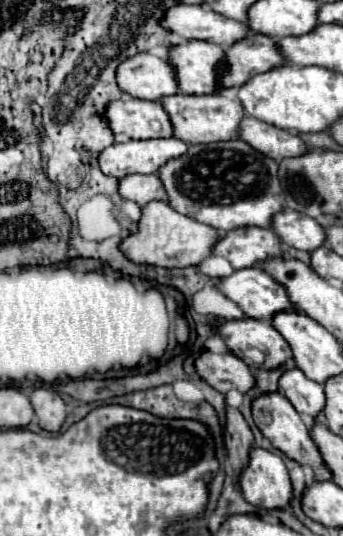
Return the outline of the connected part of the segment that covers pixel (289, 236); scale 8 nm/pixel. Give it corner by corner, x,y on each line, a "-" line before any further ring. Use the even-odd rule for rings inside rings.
282,210
274,216
274,232
286,246
314,252
326,242
326,230
310,216
298,214
296,210

